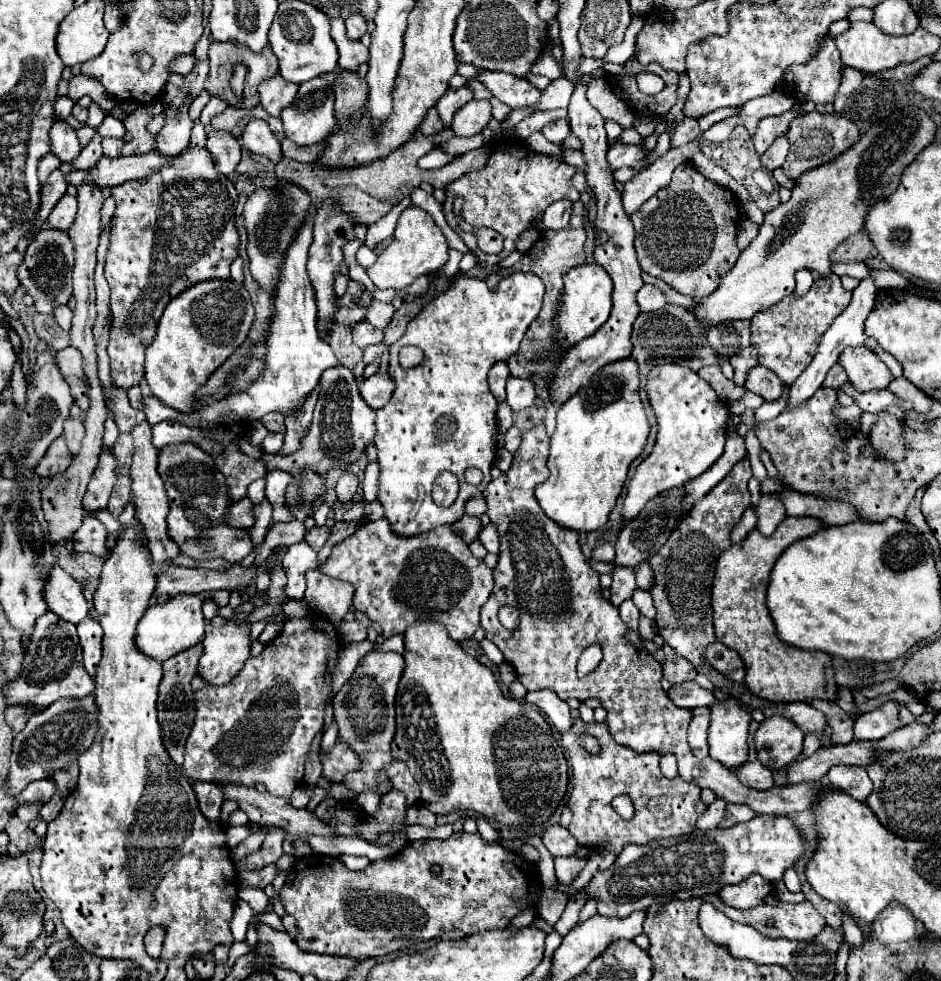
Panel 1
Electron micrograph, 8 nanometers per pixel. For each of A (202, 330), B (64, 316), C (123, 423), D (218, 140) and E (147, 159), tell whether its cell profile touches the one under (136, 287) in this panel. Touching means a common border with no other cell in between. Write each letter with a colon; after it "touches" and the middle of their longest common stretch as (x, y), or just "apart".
A: touches (165, 309)
B: apart
C: touches (120, 386)
D: touches (214, 164)
E: touches (144, 176)

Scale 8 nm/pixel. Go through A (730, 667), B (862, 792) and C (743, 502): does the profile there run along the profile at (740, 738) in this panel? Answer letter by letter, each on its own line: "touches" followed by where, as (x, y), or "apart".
A: apart
B: apart
C: touches (741, 703)

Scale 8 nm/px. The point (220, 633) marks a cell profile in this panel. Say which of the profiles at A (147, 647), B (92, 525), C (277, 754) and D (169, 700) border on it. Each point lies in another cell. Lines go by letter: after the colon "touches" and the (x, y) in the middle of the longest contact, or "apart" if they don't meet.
A: touches (204, 633)
B: apart
C: touches (232, 678)
D: touches (197, 663)

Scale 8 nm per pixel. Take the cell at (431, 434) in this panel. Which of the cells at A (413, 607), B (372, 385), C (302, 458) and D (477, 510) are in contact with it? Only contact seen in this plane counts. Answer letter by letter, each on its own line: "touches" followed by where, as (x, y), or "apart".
A: touches (415, 535)
B: touches (393, 390)
C: touches (375, 426)
D: touches (469, 499)

